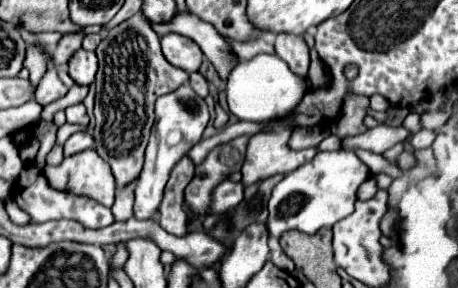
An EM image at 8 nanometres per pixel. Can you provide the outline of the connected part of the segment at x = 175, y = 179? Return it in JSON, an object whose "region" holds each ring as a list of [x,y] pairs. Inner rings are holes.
{"region":[[[184,156],[184,160],[180,160],[180,164],[176,164],[176,168],[172,170],[158,210],[158,224],[174,236],[188,234],[188,214],[184,212],[182,202],[184,188],[188,186],[190,176],[194,176],[194,162],[188,156]]]}

